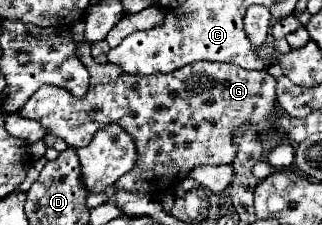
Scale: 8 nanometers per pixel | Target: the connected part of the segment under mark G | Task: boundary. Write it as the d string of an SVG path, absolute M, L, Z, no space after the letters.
M85 22L73 24L73 38L77 38L77 56L81 56L81 62L85 68L89 68L91 84L85 98L73 98L67 90L55 88L55 86L41 86L29 102L21 108L23 118L37 120L47 132L61 136L69 146L81 148L89 146L93 140L93 134L101 130L105 124L119 124L125 132L131 134L135 146L137 146L137 164L133 170L127 172L127 176L121 176L117 180L117 188L123 188L127 192L147 192L155 194L161 188L169 188L173 180L185 178L195 166L201 164L231 164L237 146L233 144L233 132L243 126L251 124L257 126L259 132L267 132L273 128L271 114L275 110L275 78L271 78L265 70L243 70L233 64L209 64L209 62L193 62L189 66L183 66L181 70L175 70L173 74L157 74L157 76L129 76L123 74L113 64L99 64L91 58L89 42L81 38L85 30Z

